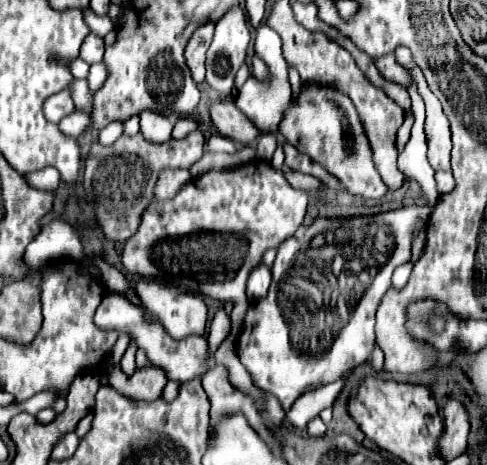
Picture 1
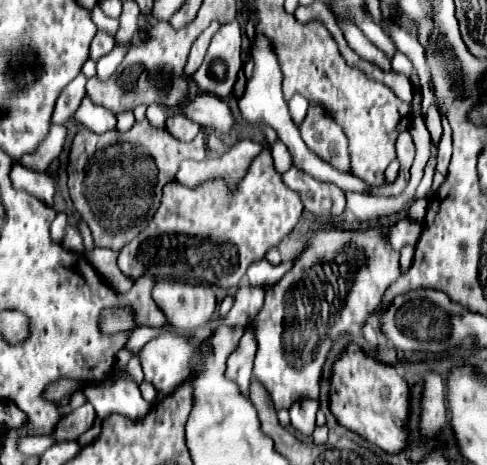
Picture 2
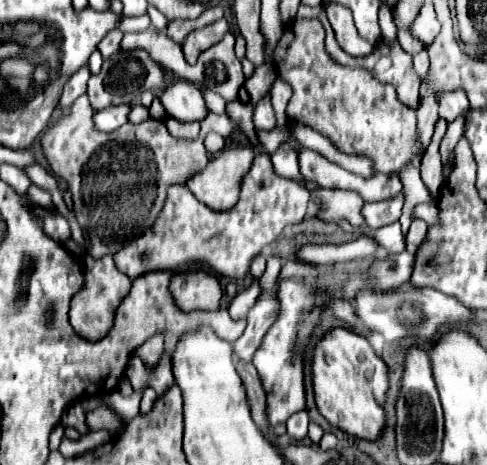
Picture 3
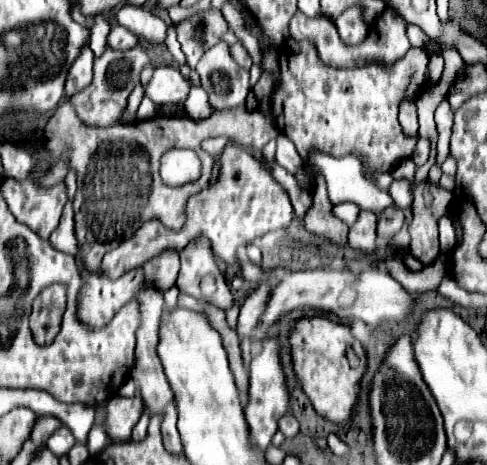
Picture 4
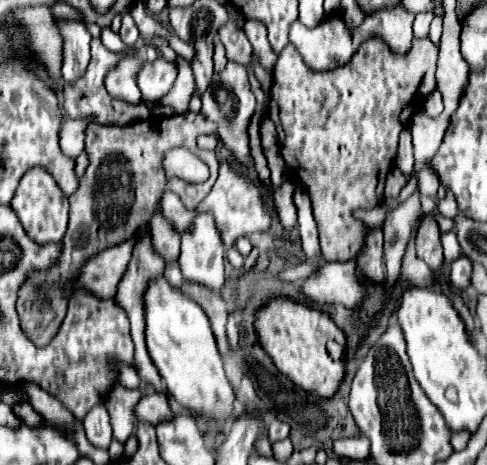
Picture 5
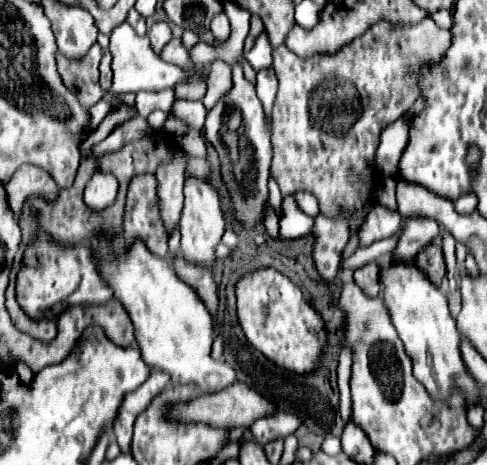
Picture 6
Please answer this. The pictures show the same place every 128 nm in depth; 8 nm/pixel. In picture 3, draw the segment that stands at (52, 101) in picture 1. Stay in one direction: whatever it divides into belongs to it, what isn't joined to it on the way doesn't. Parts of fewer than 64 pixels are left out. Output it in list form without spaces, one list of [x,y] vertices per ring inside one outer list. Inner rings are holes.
[[[86,66],[80,68],[80,72],[72,74],[72,78],[68,80],[68,84],[64,86],[64,94],[60,98],[60,106],[68,108],[68,104],[72,104],[72,100],[76,100],[78,96],[82,96],[86,92],[86,82],[90,78],[90,70]]]

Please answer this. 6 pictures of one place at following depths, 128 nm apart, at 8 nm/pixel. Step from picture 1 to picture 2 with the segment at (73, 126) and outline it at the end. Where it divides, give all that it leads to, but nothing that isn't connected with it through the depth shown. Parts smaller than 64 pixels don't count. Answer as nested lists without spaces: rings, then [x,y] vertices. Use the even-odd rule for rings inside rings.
[[[64,126],[50,128],[48,136],[40,142],[40,146],[32,154],[22,156],[18,162],[26,168],[36,170],[36,172],[44,172],[48,168],[48,164],[60,154],[60,150],[64,146],[64,140],[66,140],[66,128]]]

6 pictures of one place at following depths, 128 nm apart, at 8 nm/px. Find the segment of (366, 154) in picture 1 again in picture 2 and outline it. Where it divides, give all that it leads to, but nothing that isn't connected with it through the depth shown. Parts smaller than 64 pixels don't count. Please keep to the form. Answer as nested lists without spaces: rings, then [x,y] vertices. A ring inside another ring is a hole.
[[[308,108],[308,114],[300,126],[300,134],[312,152],[334,164],[334,168],[350,172],[348,140],[342,128],[334,120],[328,120],[320,108]],[[409,131],[401,132],[398,135],[395,144],[397,159],[400,162],[400,170],[398,174],[398,180],[392,184],[392,186],[388,186],[388,188],[380,188],[380,192],[376,192],[376,188],[372,188],[372,192],[370,194],[378,194],[378,196],[394,196],[394,194],[400,194],[404,188],[406,188],[406,184],[408,184],[408,180],[410,180],[410,168],[414,161],[414,142],[412,142],[412,137]]]

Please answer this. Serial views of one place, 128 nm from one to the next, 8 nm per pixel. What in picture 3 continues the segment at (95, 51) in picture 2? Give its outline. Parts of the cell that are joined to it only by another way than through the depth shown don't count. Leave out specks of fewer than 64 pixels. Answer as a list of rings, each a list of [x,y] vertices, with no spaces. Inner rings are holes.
[[[116,30],[116,32],[108,32],[108,36],[104,36],[104,40],[98,44],[98,50],[100,50],[100,54],[102,54],[104,58],[108,58],[108,56],[116,54],[116,52],[120,50],[122,36],[124,36],[124,34],[122,34],[120,30]]]

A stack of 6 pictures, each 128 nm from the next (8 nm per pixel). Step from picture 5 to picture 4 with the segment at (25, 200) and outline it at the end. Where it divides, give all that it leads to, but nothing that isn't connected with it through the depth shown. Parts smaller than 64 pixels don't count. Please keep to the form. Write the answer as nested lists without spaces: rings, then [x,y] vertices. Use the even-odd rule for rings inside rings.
[[[66,202],[64,210],[62,210],[62,218],[60,224],[56,226],[56,230],[50,234],[50,244],[62,252],[68,254],[76,254],[76,238],[74,238],[74,220],[72,220],[72,204]]]

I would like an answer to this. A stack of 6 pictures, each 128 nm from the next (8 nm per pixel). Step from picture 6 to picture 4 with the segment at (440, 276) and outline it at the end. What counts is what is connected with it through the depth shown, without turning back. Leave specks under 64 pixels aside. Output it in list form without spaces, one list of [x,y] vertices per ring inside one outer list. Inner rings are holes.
[[[422,182],[414,188],[412,202],[412,222],[410,230],[410,254],[418,258],[424,266],[432,264],[440,254],[438,246],[438,220],[450,212],[454,204],[454,194]]]

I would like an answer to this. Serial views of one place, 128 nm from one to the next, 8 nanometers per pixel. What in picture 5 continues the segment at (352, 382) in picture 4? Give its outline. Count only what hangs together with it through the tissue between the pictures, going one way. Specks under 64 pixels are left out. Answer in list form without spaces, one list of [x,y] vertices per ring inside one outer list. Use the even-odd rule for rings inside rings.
[[[280,296],[280,298],[272,298],[268,304],[260,306],[256,310],[256,320],[254,320],[254,332],[258,336],[260,346],[264,348],[264,352],[272,358],[272,362],[276,364],[276,368],[288,376],[294,384],[298,384],[304,390],[316,392],[318,396],[332,396],[344,376],[344,344],[346,344],[346,336],[344,332],[330,320],[330,316],[326,312],[314,310],[306,304],[298,304],[292,298]]]

